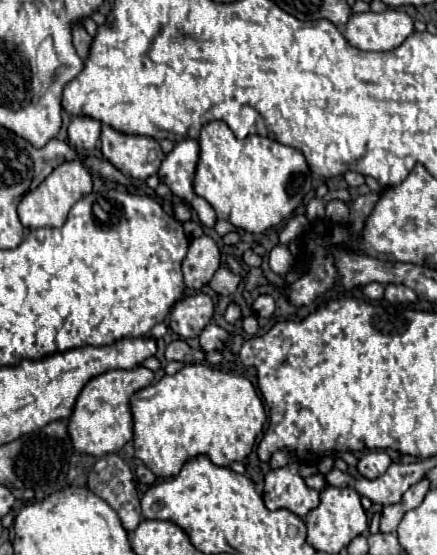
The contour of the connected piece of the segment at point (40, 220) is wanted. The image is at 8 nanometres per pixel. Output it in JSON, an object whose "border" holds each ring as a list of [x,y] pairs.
{"border":[[[80,160],[64,162],[62,166],[54,168],[54,172],[36,188],[30,190],[18,204],[18,218],[26,228],[42,228],[42,226],[62,226],[68,218],[70,208],[86,194],[92,192],[92,178],[90,172],[84,168]]]}

